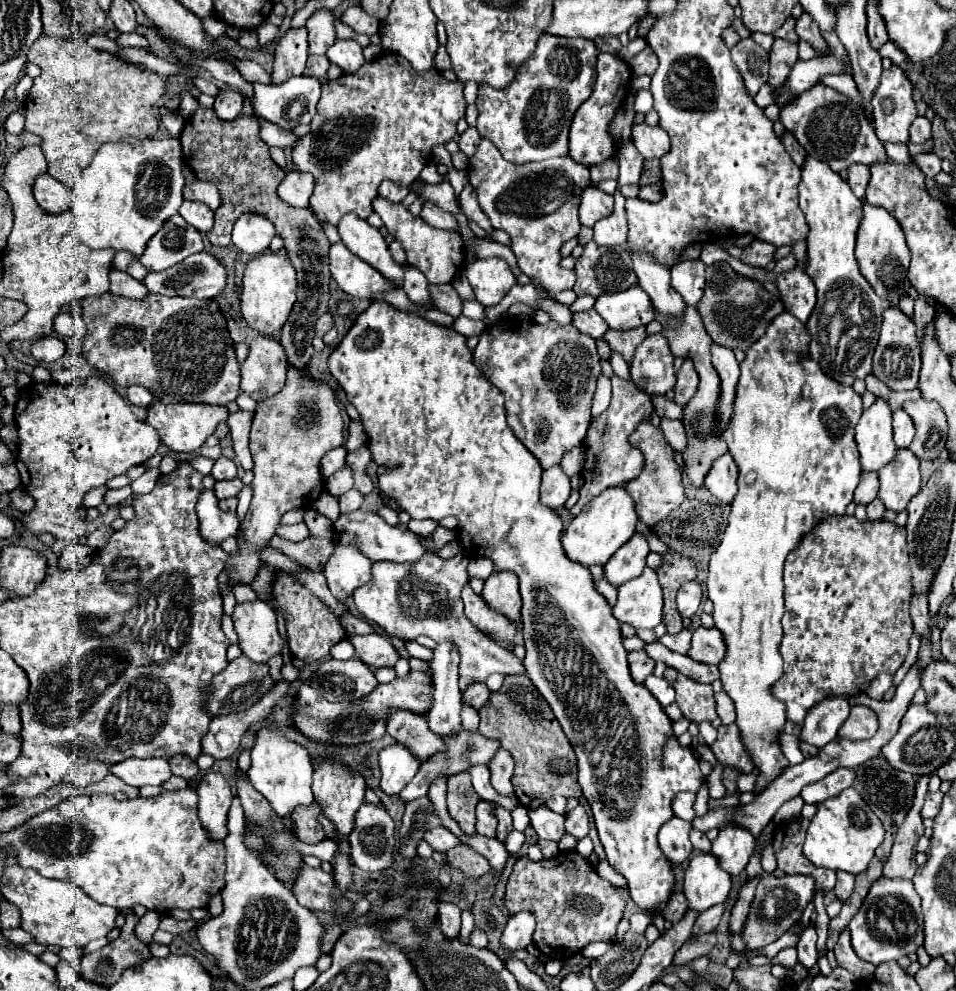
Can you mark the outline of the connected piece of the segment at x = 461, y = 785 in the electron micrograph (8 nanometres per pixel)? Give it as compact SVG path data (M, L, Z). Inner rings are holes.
M454 774L448 778L448 812L450 816L462 826L466 834L474 834L476 828L476 818L474 818L474 808L478 804L478 794L472 788L470 774Z

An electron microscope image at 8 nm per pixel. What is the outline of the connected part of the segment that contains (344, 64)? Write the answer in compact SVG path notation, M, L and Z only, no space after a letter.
M336 40L328 52L328 60L336 66L340 66L346 74L354 74L366 60L362 56L362 46L354 40Z

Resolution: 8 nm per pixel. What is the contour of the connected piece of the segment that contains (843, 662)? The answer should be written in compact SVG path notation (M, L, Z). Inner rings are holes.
M854 516L826 518L806 534L798 550L786 558L784 584L786 614L782 618L784 640L780 646L784 674L774 684L772 694L786 704L790 722L802 724L806 712L824 698L850 698L866 692L868 684L880 672L894 674L902 666L908 654L908 640L914 632L908 604L912 598L912 582L904 528L882 520L858 522Z

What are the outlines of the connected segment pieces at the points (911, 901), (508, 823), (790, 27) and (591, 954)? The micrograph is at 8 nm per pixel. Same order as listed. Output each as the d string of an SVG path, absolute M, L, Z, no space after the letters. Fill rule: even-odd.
M882 876L870 886L870 890L868 890L858 914L852 918L848 930L852 936L854 952L862 960L878 966L882 962L898 960L910 952L916 952L924 942L922 924L924 924L924 920L922 920L922 910L920 910L920 898L918 898L912 882L906 878Z
M496 806L496 808L494 808L494 814L496 814L496 818L498 818L498 840L504 842L506 836L512 832L512 816L510 816L510 812L508 812L506 808L502 808L502 806Z
M788 18L788 20L784 22L784 26L782 26L774 36L786 38L786 40L790 40L790 42L798 42L798 36L796 36L796 32L794 32L794 24L796 24L796 20L794 20L794 18Z
M593 942L585 946L581 950L581 953L586 958L596 959L605 954L608 949L612 948L612 946L613 944L611 944L611 942Z

